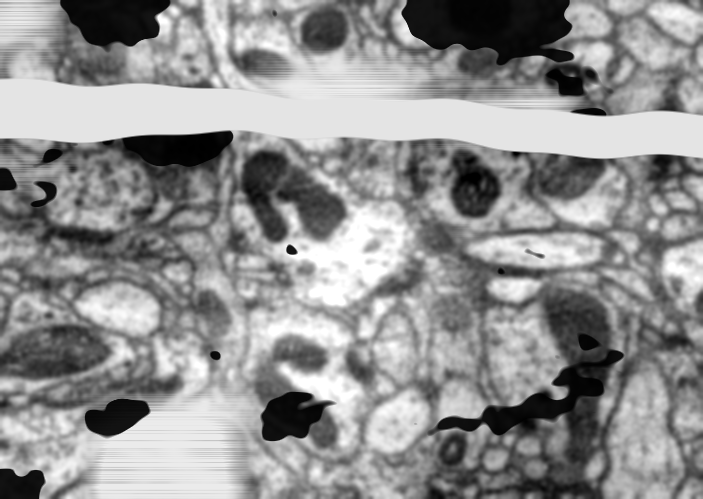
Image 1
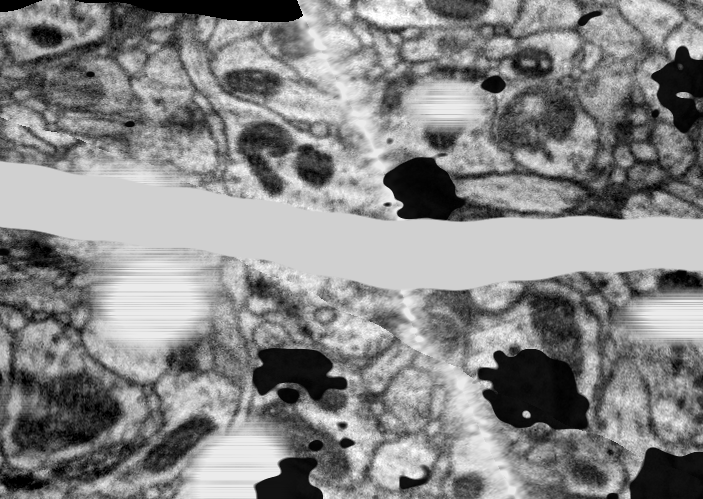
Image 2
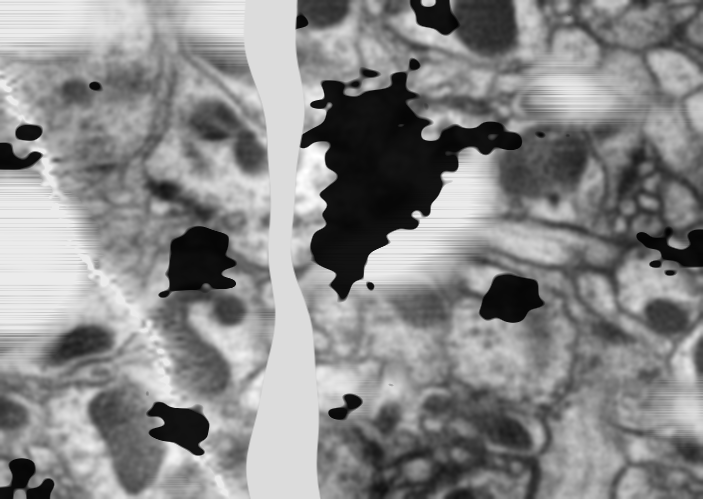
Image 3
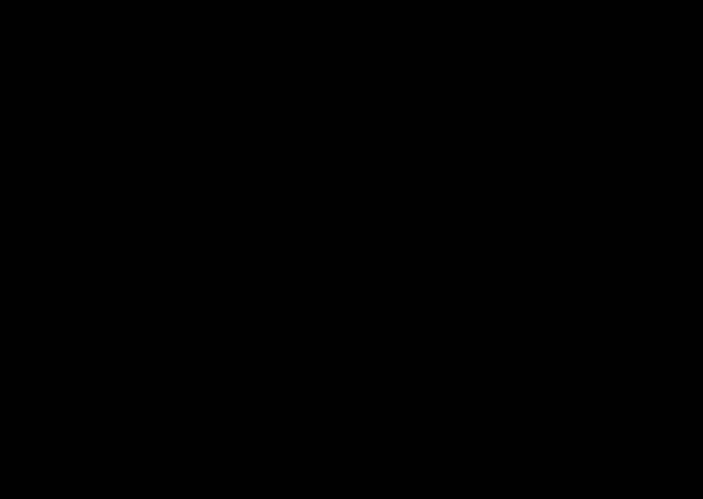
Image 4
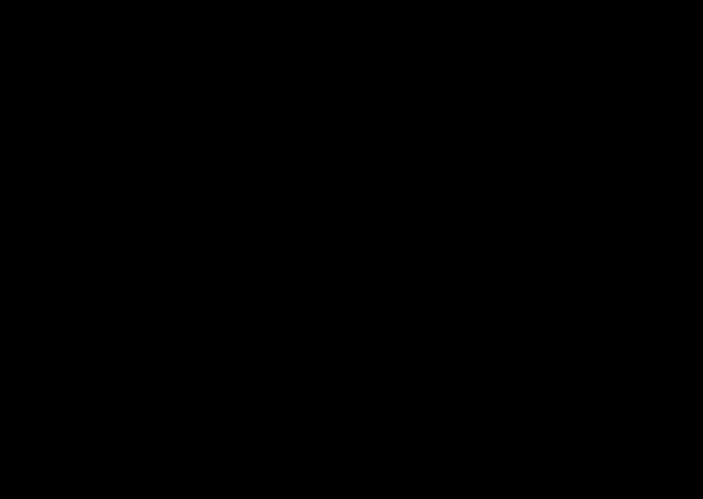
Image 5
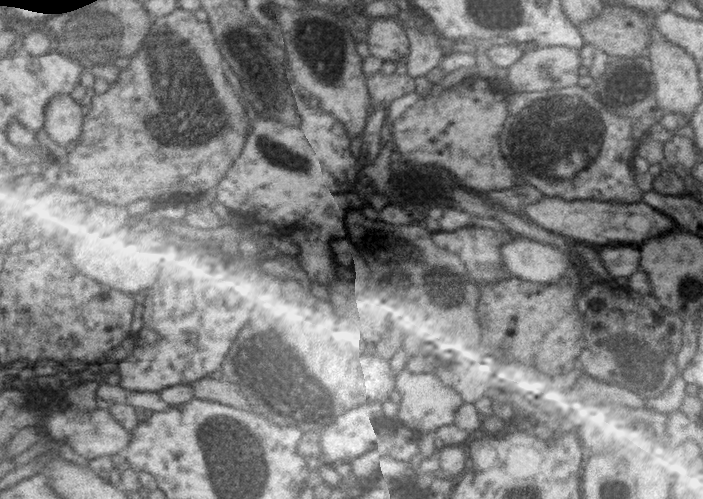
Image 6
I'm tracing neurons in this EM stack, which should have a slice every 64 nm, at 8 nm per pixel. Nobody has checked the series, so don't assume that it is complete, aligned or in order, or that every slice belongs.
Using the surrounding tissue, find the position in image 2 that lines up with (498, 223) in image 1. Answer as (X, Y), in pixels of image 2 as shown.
(464, 162)

